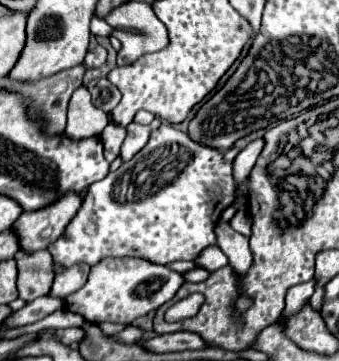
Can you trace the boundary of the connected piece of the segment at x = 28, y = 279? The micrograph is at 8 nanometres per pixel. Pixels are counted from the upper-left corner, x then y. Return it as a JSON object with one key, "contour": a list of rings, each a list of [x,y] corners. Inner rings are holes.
{"contour":[[[22,250],[16,254],[18,262],[18,292],[26,302],[36,300],[50,292],[54,280],[54,264],[48,250],[36,250],[24,254]]]}

